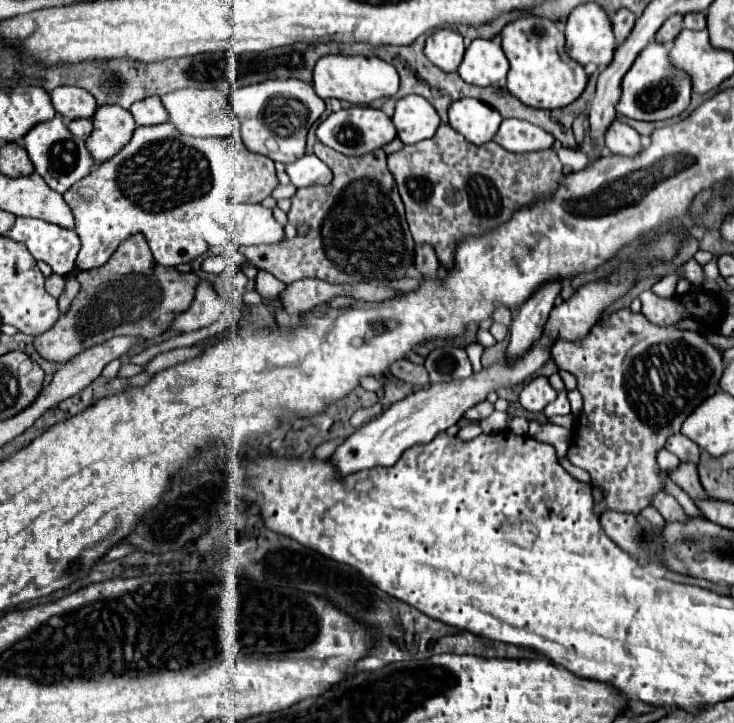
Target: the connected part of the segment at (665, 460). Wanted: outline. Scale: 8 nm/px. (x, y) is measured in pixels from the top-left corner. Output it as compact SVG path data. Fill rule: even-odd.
M660 450L660 452L658 452L658 464L660 464L660 468L662 468L662 470L672 472L674 468L678 468L680 460L678 460L672 452L668 452L668 450Z

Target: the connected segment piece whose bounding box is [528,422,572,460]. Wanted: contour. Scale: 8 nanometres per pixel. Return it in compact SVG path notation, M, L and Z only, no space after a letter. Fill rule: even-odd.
M530 422L530 432L528 432L532 438L540 440L540 442L548 442L556 448L558 452L558 458L562 460L566 454L568 454L568 446L570 446L570 436L572 432L562 428L562 426L556 426L556 424L546 424L546 426L540 426L536 422Z

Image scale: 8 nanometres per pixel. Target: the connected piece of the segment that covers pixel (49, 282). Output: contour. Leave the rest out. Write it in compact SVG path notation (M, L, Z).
M58 274L48 276L48 278L46 278L46 290L48 290L54 298L58 298L58 296L62 294L62 290L64 290L64 280L66 280L66 278L62 278L62 276L58 276Z

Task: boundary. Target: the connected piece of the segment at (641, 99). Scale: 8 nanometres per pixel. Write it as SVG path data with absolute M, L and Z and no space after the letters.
M650 42L634 60L632 68L622 80L622 98L616 106L618 114L636 120L668 120L684 112L690 104L692 84L690 76L680 68L674 68L668 58L668 48L658 42Z

